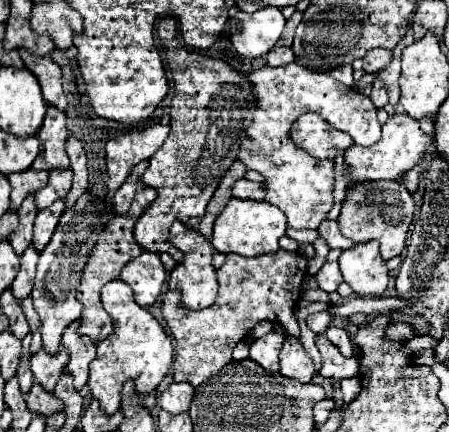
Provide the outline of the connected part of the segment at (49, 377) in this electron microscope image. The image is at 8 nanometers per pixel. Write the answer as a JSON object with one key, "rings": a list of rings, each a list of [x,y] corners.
{"rings":[[[60,347],[56,355],[50,355],[46,349],[40,349],[38,353],[34,353],[30,357],[30,369],[34,373],[34,381],[42,383],[42,387],[46,387],[48,391],[54,391],[58,375],[66,367],[68,357],[70,355],[66,347]]]}

